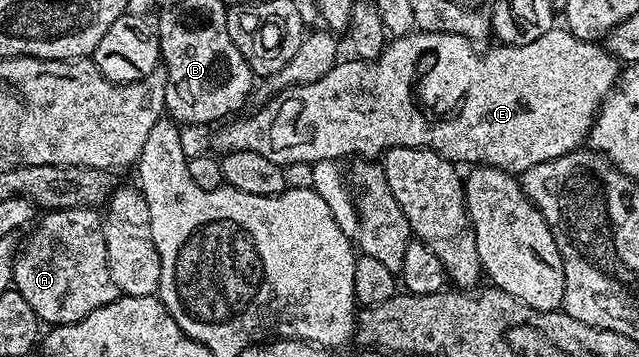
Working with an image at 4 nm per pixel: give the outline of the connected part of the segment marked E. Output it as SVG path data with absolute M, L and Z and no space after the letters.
M555 26L552 31L548 34L544 34L541 38L536 38L536 42L528 42L527 44L515 44L513 46L497 46L491 52L482 52L478 53L473 43L467 40L466 37L461 36L460 34L452 34L451 32L424 32L421 30L415 30L410 33L408 36L399 36L397 38L391 39L387 43L386 49L378 55L377 60L371 62L368 60L359 60L357 58L346 58L339 59L338 63L335 64L334 68L324 74L324 78L320 78L316 82L311 84L295 84L292 88L286 88L284 91L278 93L278 95L273 96L271 100L267 100L265 104L261 105L251 116L243 115L241 118L231 119L229 122L223 123L221 126L215 127L214 132L214 148L213 151L218 154L225 154L228 152L235 152L236 150L252 150L256 154L260 154L264 158L268 158L272 162L283 166L289 166L291 164L310 164L316 165L325 160L332 160L335 162L342 162L342 159L345 156L350 156L349 158L378 158L383 155L385 149L388 148L431 148L436 154L440 154L446 160L449 160L451 164L455 166L485 166L488 168L502 168L508 173L511 174L521 174L526 172L532 166L540 166L544 162L549 160L555 160L561 156L569 156L571 154L577 153L579 149L587 143L588 137L590 135L590 128L594 124L594 119L598 117L598 110L602 107L603 100L610 95L610 91L614 89L614 85L617 84L618 78L620 75L620 62L613 56L611 52L606 51L605 47L601 43L591 42L589 40L581 40L576 38L569 32L565 27Z

